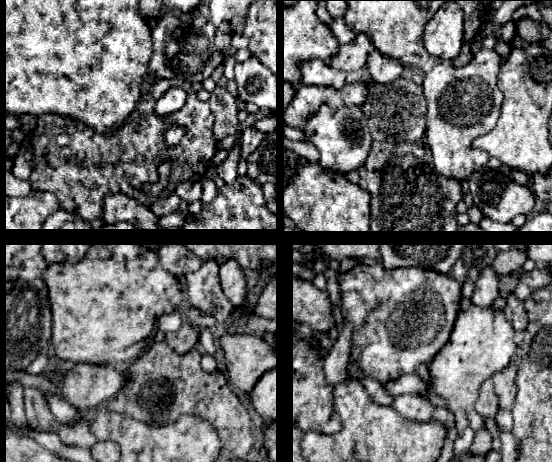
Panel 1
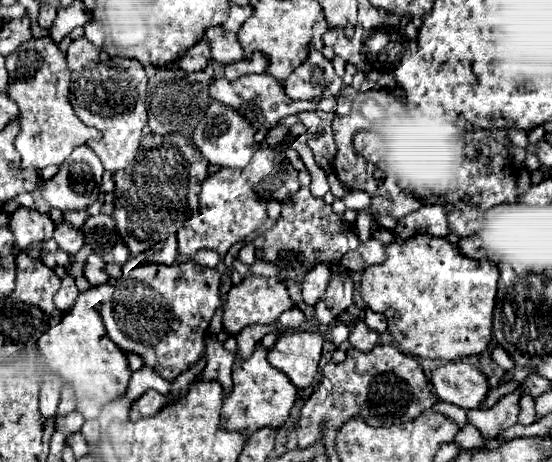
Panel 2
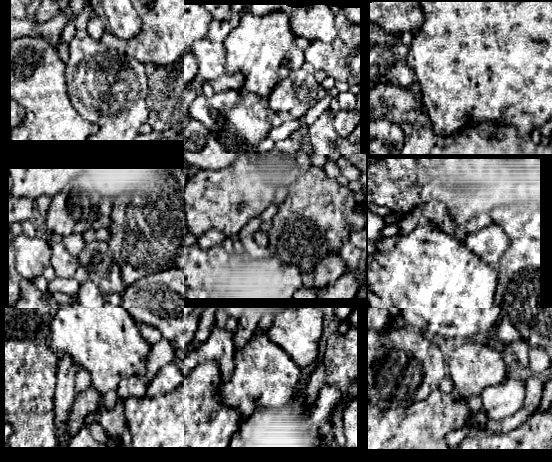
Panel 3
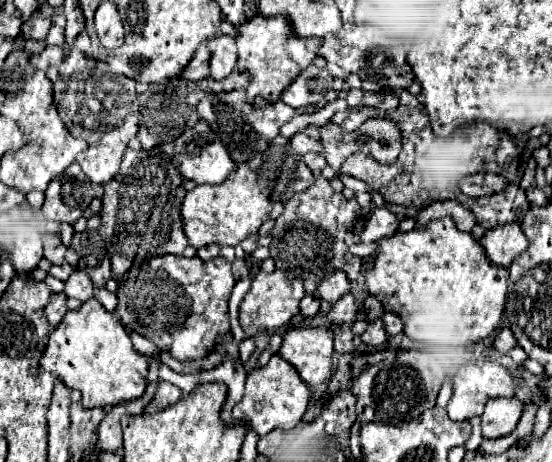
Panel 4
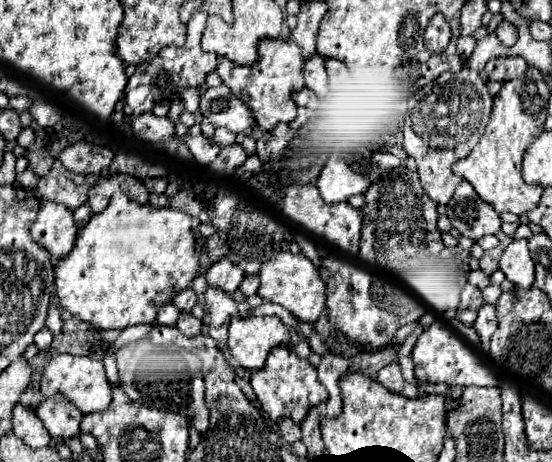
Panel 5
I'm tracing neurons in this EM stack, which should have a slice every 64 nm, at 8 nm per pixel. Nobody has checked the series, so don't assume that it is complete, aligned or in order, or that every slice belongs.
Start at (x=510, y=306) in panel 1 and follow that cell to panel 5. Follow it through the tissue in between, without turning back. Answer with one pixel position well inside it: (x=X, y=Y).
(x=488, y=324)

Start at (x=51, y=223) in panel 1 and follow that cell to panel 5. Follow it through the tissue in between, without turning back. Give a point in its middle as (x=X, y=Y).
(x=54, y=225)

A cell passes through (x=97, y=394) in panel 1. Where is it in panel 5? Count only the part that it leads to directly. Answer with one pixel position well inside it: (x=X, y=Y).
(x=82, y=378)

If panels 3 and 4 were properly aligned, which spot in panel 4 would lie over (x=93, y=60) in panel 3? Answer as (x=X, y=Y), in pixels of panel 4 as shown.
(x=82, y=75)

